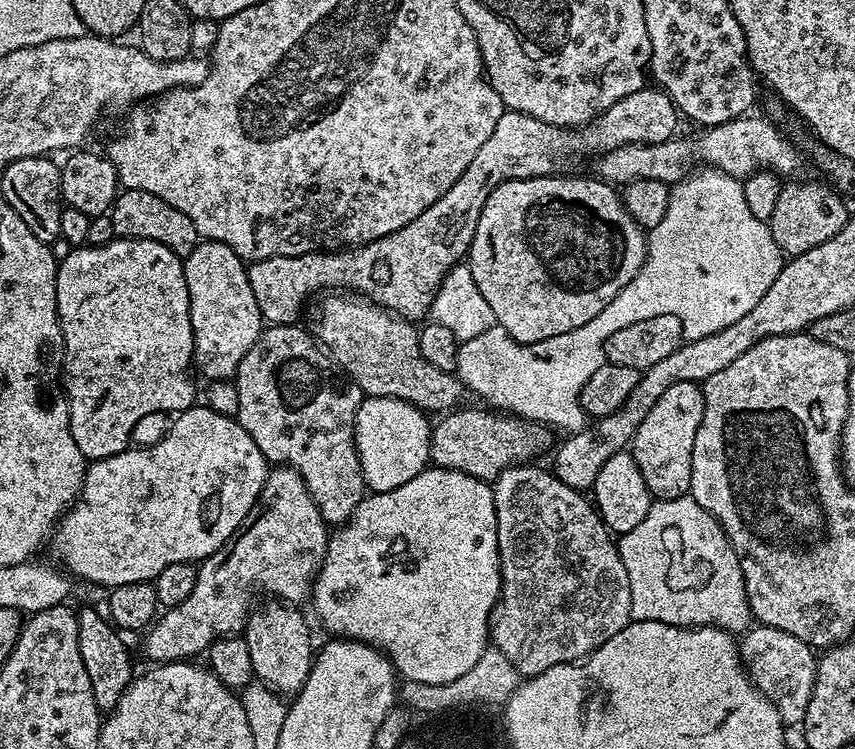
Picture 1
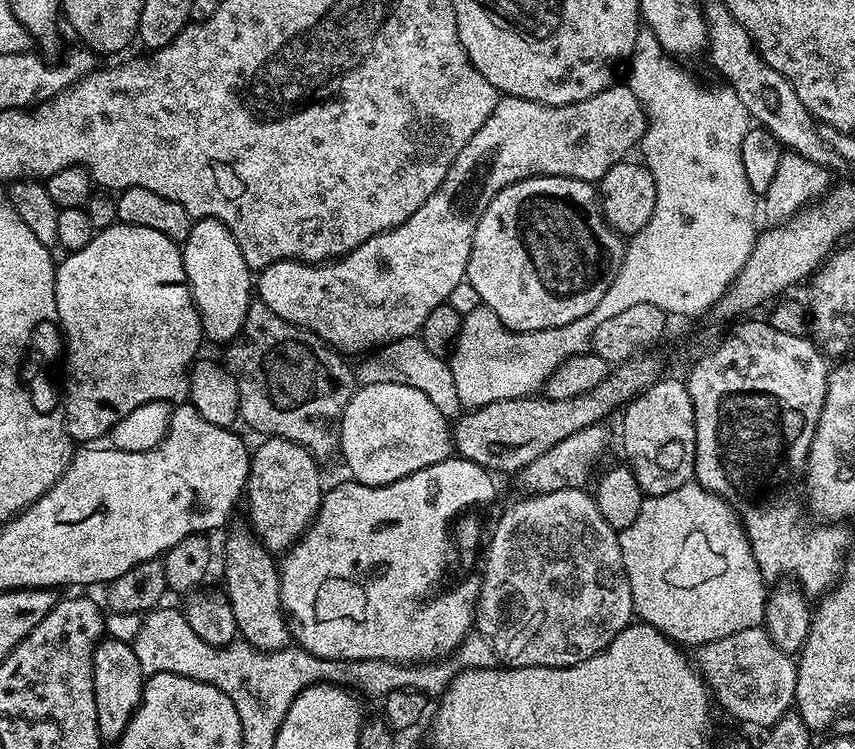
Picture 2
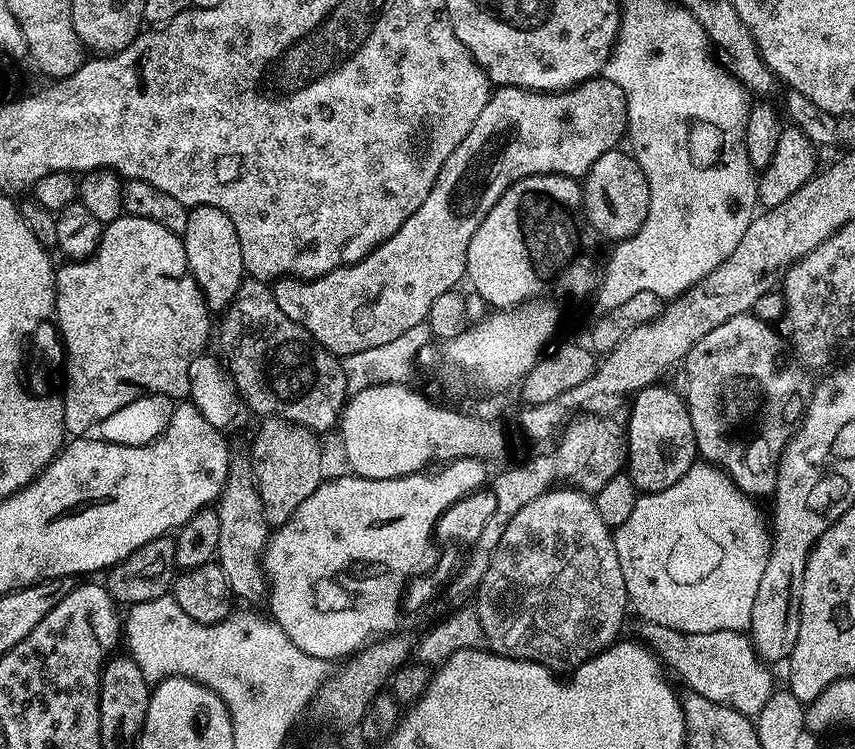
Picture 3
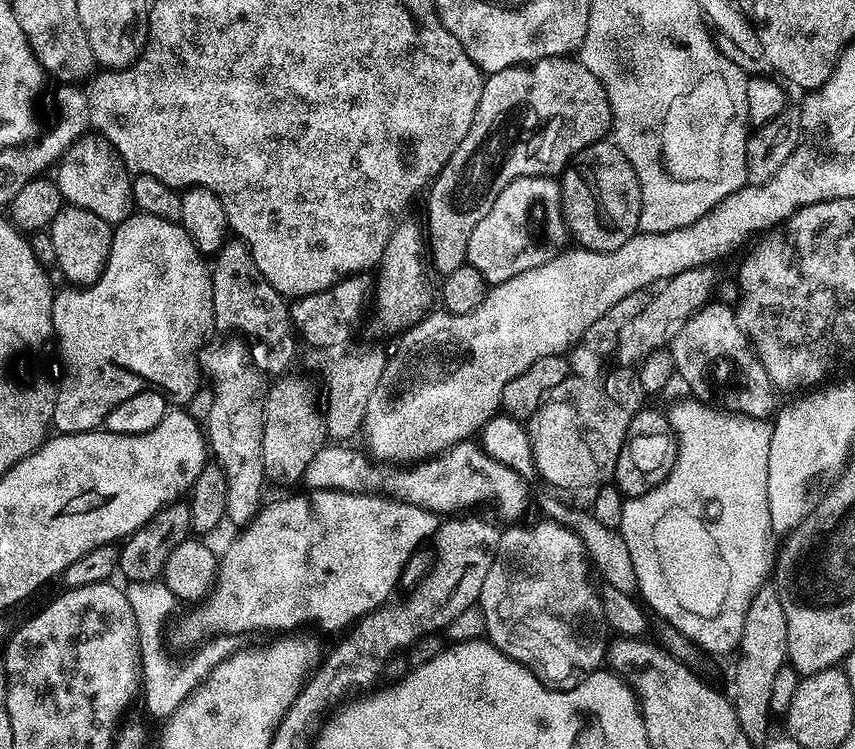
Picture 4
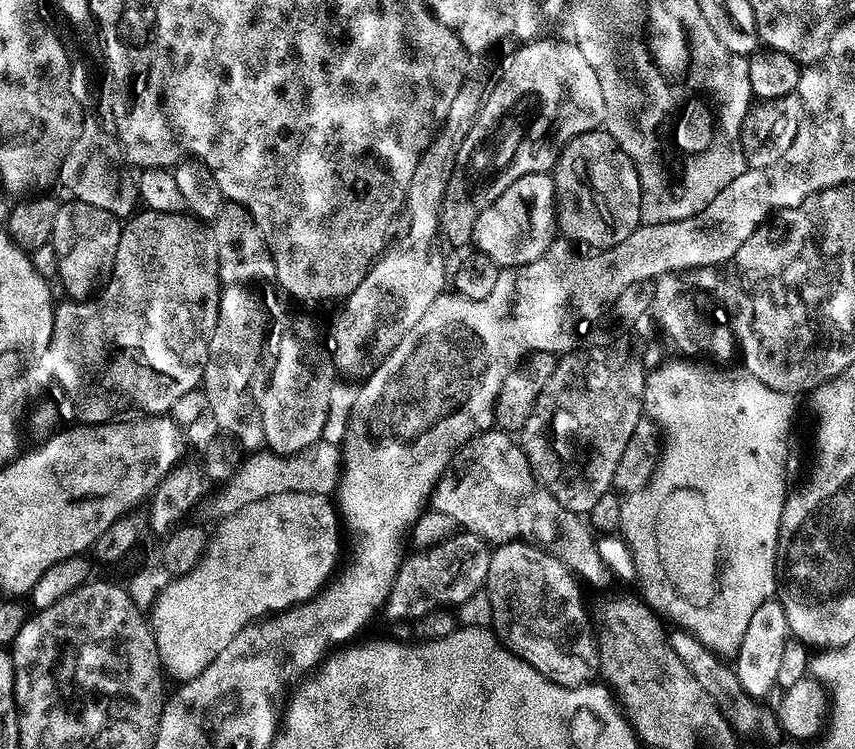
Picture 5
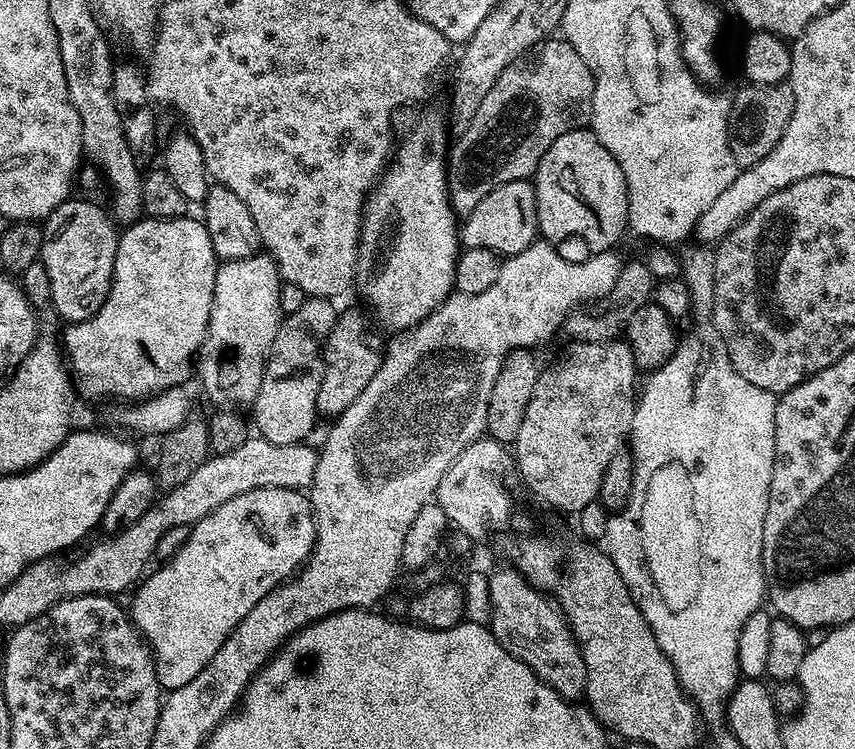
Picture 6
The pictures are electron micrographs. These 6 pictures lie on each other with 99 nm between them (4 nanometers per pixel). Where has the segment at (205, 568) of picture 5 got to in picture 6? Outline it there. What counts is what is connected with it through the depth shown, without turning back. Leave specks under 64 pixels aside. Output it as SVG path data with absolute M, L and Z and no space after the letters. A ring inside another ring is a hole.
M294 488L250 490L238 498L230 498L230 502L222 502L218 510L191 525L177 552L163 561L157 572L149 571L139 581L130 607L130 619L137 633L146 641L161 689L186 686L186 682L194 679L210 658L218 654L242 618L246 618L266 594L291 580L304 567L315 544L316 519L312 514L311 499Z

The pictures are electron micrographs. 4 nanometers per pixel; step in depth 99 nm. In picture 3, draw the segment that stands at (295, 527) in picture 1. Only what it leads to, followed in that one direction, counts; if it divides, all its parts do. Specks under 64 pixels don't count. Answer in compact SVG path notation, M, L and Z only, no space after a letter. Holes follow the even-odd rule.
M264 418L259 423L260 429L252 440L250 459L268 523L279 526L287 522L290 514L294 514L294 510L298 510L298 506L302 506L302 502L306 502L306 498L310 498L325 479L324 456L320 453L321 437L289 420Z

